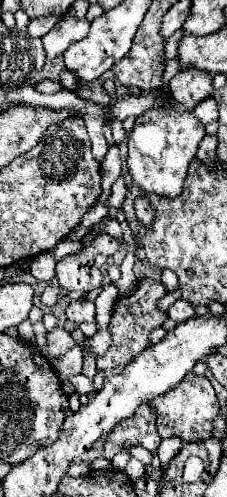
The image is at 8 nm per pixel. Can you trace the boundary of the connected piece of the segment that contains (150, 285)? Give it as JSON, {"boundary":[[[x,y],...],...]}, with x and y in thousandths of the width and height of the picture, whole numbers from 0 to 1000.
{"boundary":[[[617,563],[608,579],[573,596],[546,596],[511,608],[502,628],[493,628],[493,648],[476,656],[485,676],[493,676],[493,696],[476,700],[476,708],[449,720],[432,720],[441,744],[493,744],[502,736],[555,736],[617,712],[617,704],[652,700],[661,668],[740,644],[740,636],[722,628],[705,628],[687,616],[687,608],[714,596],[731,596],[731,588],[740,588],[731,575],[705,567]]]}

